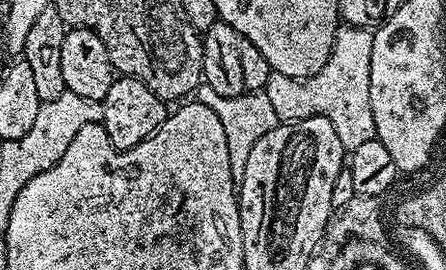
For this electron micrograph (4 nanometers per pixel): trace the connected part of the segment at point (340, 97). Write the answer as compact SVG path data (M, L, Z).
M341 26L336 32L336 40L332 46L330 57L326 65L314 77L309 79L295 79L286 77L282 73L273 71L264 86L264 95L270 97L270 105L274 108L280 123L297 123L311 115L321 115L334 125L334 133L338 133L338 141L342 141L345 152L351 153L358 149L365 141L376 138L374 129L374 113L370 113L370 57L372 56L373 32L367 27Z

